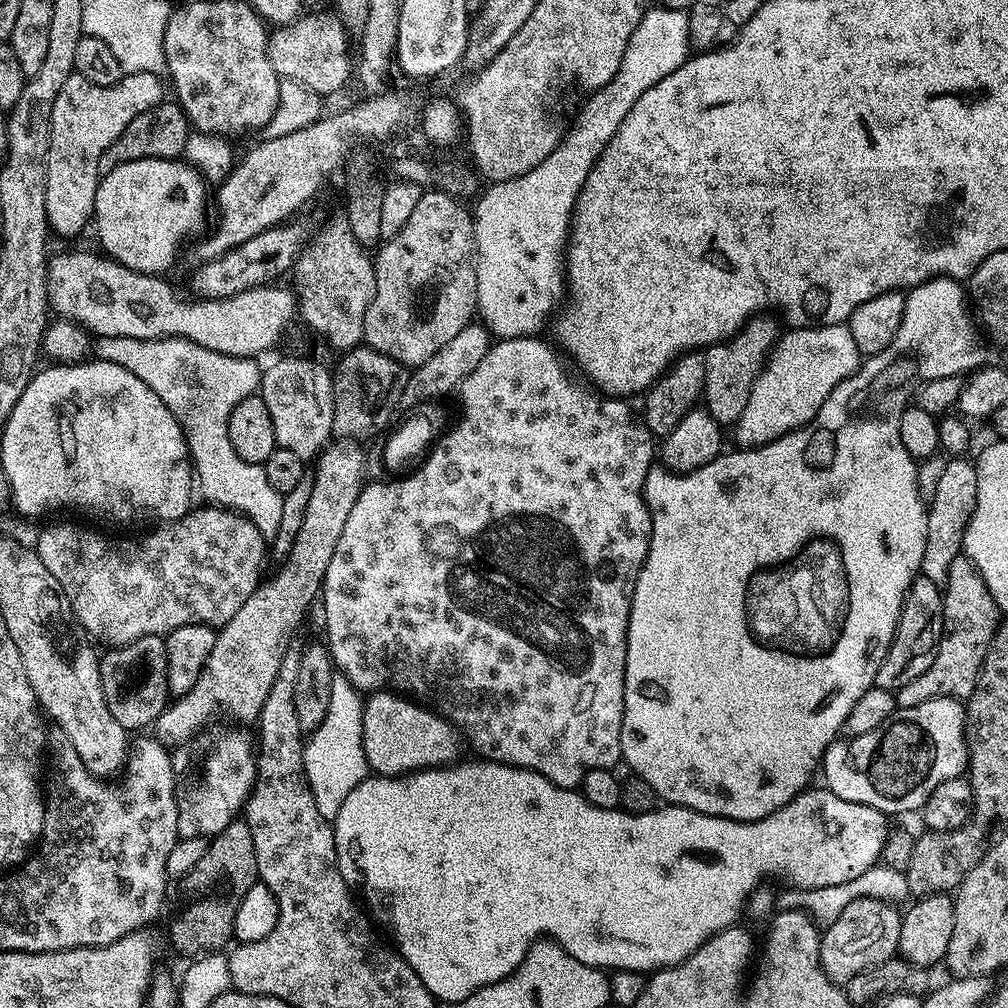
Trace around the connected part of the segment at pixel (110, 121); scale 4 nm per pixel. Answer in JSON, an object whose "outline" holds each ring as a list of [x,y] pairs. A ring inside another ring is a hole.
{"outline":[[[77,72],[66,78],[58,98],[54,98],[46,178],[48,227],[55,235],[76,236],[87,224],[89,227],[101,178],[98,158],[106,154],[106,146],[113,144],[138,114],[162,103],[166,84],[160,79],[157,73],[139,72],[125,74],[114,86],[98,86]]]}

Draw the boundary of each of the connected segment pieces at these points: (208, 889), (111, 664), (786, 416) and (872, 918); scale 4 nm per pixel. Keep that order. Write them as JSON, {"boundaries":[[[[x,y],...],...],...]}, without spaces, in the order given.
{"boundaries":[[[[237,818],[226,826],[216,836],[208,840],[208,849],[202,858],[198,858],[198,866],[190,870],[190,874],[184,877],[184,909],[180,917],[172,924],[172,940],[180,952],[189,952],[189,957],[195,958],[201,954],[207,954],[223,949],[227,940],[233,939],[234,914],[238,914],[238,906],[242,906],[242,898],[246,898],[246,890],[258,883],[256,870],[256,855],[254,854],[254,838],[250,834],[250,826],[247,819]]],[[[143,636],[129,644],[121,644],[100,656],[100,677],[102,690],[106,698],[106,706],[110,706],[110,714],[125,730],[144,728],[155,725],[156,719],[164,713],[170,703],[168,690],[168,658],[166,656],[165,637]]],[[[847,323],[822,324],[806,328],[792,328],[781,340],[775,341],[762,371],[757,376],[754,386],[750,390],[750,398],[746,402],[746,410],[734,425],[736,440],[741,449],[760,448],[763,444],[774,442],[794,430],[811,424],[822,410],[826,398],[837,388],[843,380],[847,380],[862,363],[858,346],[854,346],[854,334],[850,334]]],[[[858,898],[834,918],[834,922],[823,929],[820,937],[820,961],[826,970],[828,977],[838,985],[846,986],[850,978],[862,974],[862,970],[872,968],[875,964],[881,964],[893,959],[897,955],[900,946],[900,931],[902,930],[902,912],[895,903],[878,898]]]]}

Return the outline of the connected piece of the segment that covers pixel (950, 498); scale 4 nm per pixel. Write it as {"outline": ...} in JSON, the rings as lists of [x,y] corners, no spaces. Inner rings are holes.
{"outline":[[[968,458],[945,459],[942,478],[934,489],[934,498],[927,501],[928,521],[926,522],[926,550],[922,550],[920,572],[930,582],[941,586],[950,574],[950,562],[962,554],[966,526],[978,502],[978,474],[975,463]]]}

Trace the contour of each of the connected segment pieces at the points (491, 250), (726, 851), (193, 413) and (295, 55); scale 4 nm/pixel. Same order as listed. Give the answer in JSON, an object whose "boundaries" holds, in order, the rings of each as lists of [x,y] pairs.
{"boundaries":[[[[663,6],[652,8],[641,15],[638,26],[634,30],[634,34],[630,34],[630,42],[626,42],[626,54],[622,54],[622,66],[618,66],[618,74],[614,74],[614,78],[610,78],[610,82],[606,82],[606,86],[602,86],[597,92],[591,93],[587,97],[588,100],[580,108],[576,120],[571,121],[570,127],[564,133],[564,138],[560,144],[546,157],[542,162],[538,162],[538,166],[534,166],[534,170],[530,170],[521,176],[515,176],[509,180],[498,180],[489,183],[488,189],[484,193],[479,193],[480,201],[477,202],[476,208],[471,209],[472,214],[472,233],[474,234],[474,242],[476,250],[474,253],[474,263],[476,265],[476,306],[478,309],[479,319],[488,329],[493,337],[502,340],[513,340],[514,338],[522,338],[523,336],[536,336],[544,328],[544,323],[548,320],[548,315],[561,307],[560,299],[566,296],[566,253],[570,243],[570,229],[574,223],[574,213],[576,210],[576,200],[580,196],[586,178],[590,174],[592,167],[596,165],[596,160],[602,154],[602,150],[606,150],[606,146],[610,142],[610,138],[614,138],[614,134],[618,134],[618,126],[622,126],[622,118],[626,118],[626,114],[630,114],[630,109],[634,107],[634,102],[638,102],[638,98],[642,98],[642,94],[646,94],[646,90],[650,90],[650,86],[658,86],[658,82],[662,82],[662,78],[666,78],[670,74],[674,74],[674,70],[678,70],[690,58],[690,37],[688,35],[688,14],[687,12],[679,12],[678,10],[670,10]]],[[[460,762],[455,766],[445,766],[442,768],[426,768],[422,772],[413,772],[403,776],[369,775],[361,784],[354,786],[354,790],[350,790],[346,802],[342,802],[342,810],[338,810],[336,819],[332,824],[332,833],[334,834],[334,842],[336,843],[336,864],[340,868],[342,878],[349,886],[352,886],[355,885],[356,872],[360,875],[360,880],[364,883],[365,901],[363,900],[363,903],[366,905],[366,908],[366,903],[368,903],[369,908],[367,908],[367,911],[371,913],[377,921],[380,919],[382,923],[388,924],[389,930],[396,935],[397,945],[395,944],[395,947],[398,949],[400,957],[411,966],[414,970],[414,974],[418,974],[418,978],[422,978],[422,986],[426,986],[426,990],[430,990],[430,994],[433,998],[440,1002],[445,1000],[445,1005],[448,1006],[454,1002],[458,1002],[462,998],[470,998],[470,994],[474,990],[485,988],[499,980],[505,980],[505,978],[521,964],[524,960],[524,955],[531,950],[532,945],[535,944],[537,940],[541,939],[541,937],[551,938],[555,943],[562,945],[571,956],[578,958],[578,962],[582,962],[591,968],[638,972],[641,974],[659,972],[661,968],[673,968],[673,966],[680,964],[686,958],[690,958],[690,954],[694,954],[694,950],[698,950],[702,947],[714,934],[718,934],[722,930],[733,927],[733,925],[739,921],[736,919],[739,918],[740,911],[743,910],[744,904],[746,908],[752,893],[757,891],[759,884],[756,883],[759,882],[760,876],[766,875],[767,872],[785,872],[785,874],[792,879],[791,883],[798,888],[842,886],[842,882],[850,882],[854,878],[858,878],[858,874],[866,874],[866,870],[870,870],[878,863],[881,859],[881,852],[886,837],[886,827],[884,828],[884,820],[886,820],[885,813],[874,810],[874,806],[862,806],[858,802],[846,802],[846,798],[838,798],[824,786],[819,786],[820,788],[816,788],[817,786],[809,787],[807,790],[801,792],[795,800],[791,800],[789,804],[782,806],[774,814],[770,814],[761,820],[731,820],[725,816],[711,816],[710,814],[702,814],[701,812],[695,812],[689,808],[682,808],[679,806],[660,806],[646,813],[630,813],[620,808],[599,808],[590,803],[579,791],[570,788],[559,788],[557,784],[550,782],[546,778],[542,778],[542,774],[538,774],[537,772],[531,772],[525,768],[513,768],[511,764],[498,764],[495,762],[479,762],[480,764],[464,763],[465,762]]],[[[101,336],[95,341],[94,352],[99,359],[114,362],[142,378],[176,415],[188,442],[199,495],[201,492],[208,499],[205,501],[229,512],[239,512],[266,538],[278,534],[284,501],[282,493],[270,486],[263,464],[238,458],[234,446],[230,446],[228,423],[234,406],[238,406],[242,398],[257,395],[260,387],[262,368],[256,365],[255,359],[218,354],[177,336],[164,336],[161,340]]],[[[335,11],[310,12],[301,15],[293,24],[277,27],[269,35],[269,58],[281,78],[296,80],[317,95],[328,98],[331,92],[338,91],[352,76],[354,52],[348,49],[350,32]]]]}

